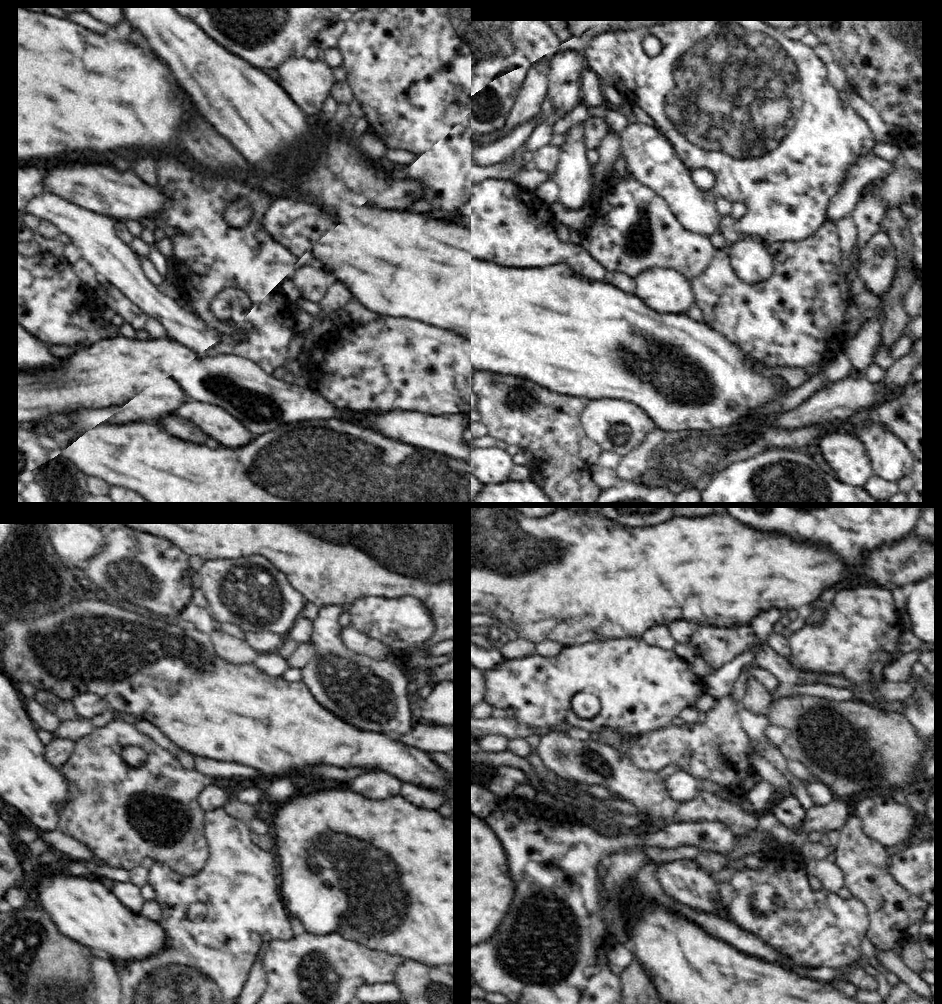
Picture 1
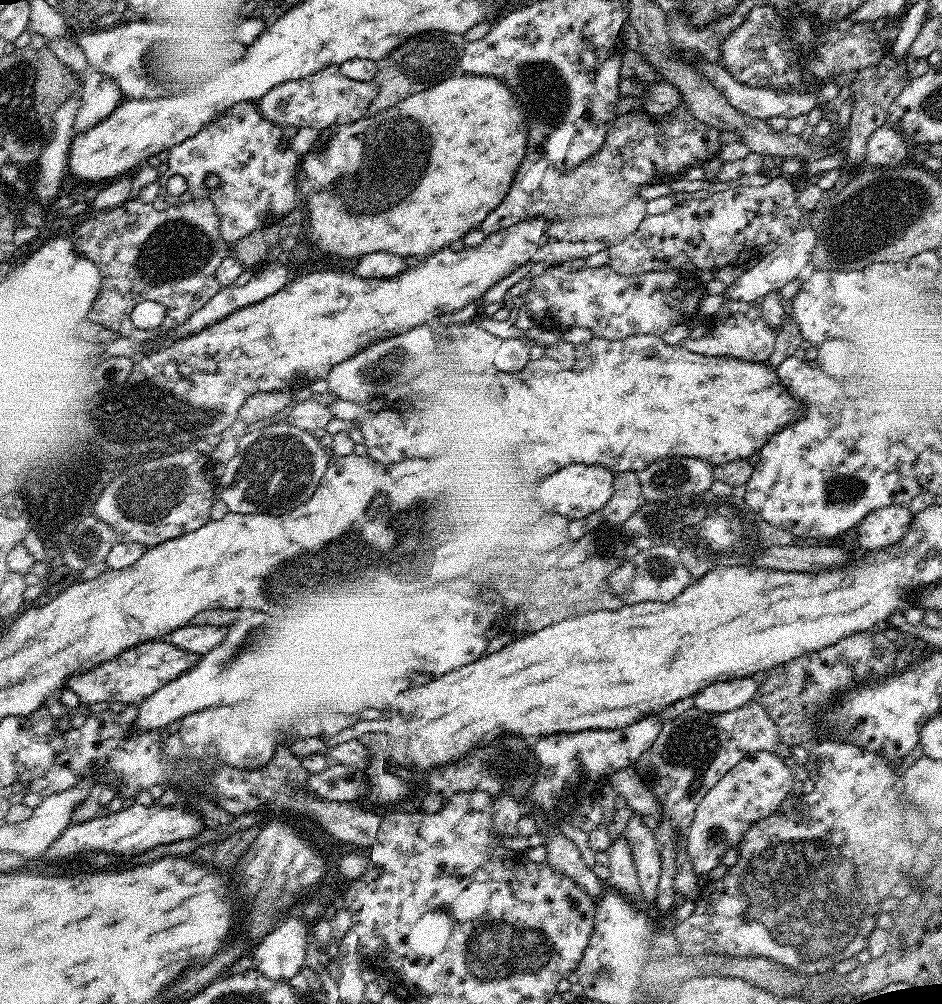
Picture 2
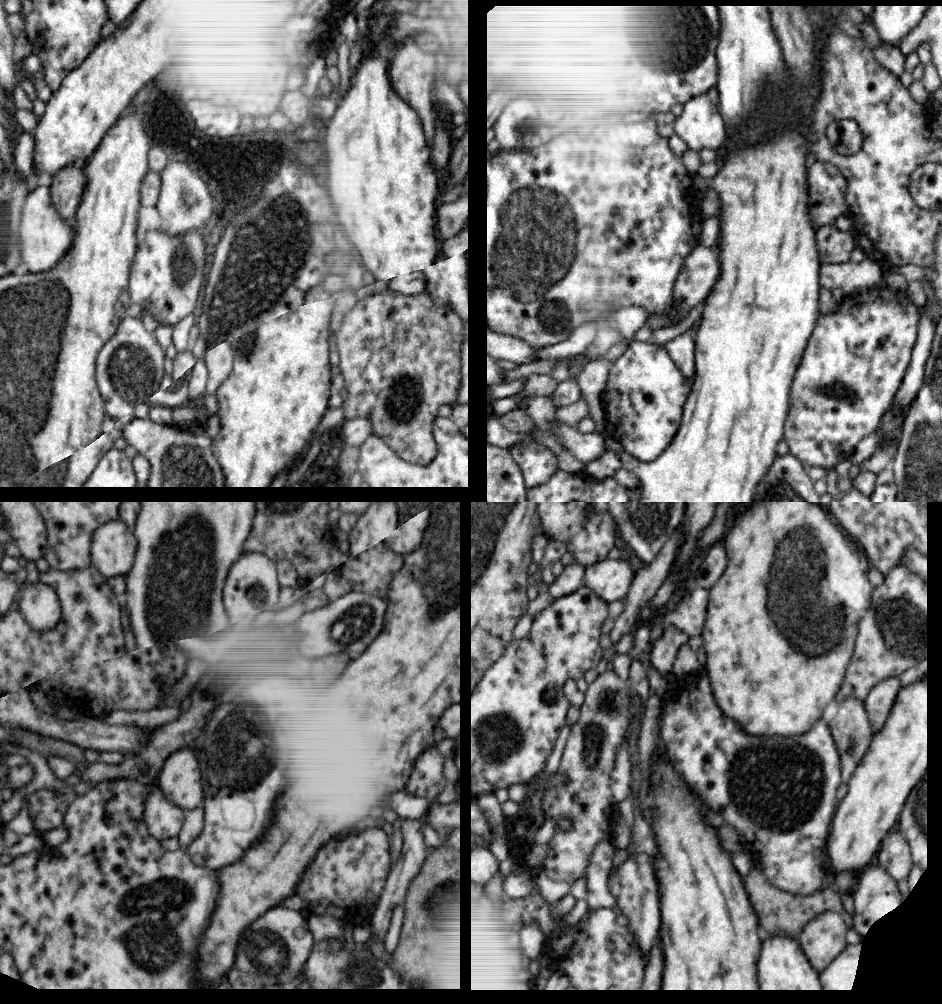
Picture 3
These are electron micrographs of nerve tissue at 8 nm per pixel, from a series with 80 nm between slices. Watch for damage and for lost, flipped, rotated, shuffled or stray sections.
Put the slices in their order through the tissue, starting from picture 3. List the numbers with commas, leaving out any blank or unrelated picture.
3, 1, 2

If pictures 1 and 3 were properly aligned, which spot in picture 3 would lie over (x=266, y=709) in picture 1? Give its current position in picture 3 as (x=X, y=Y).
(x=253, y=432)

